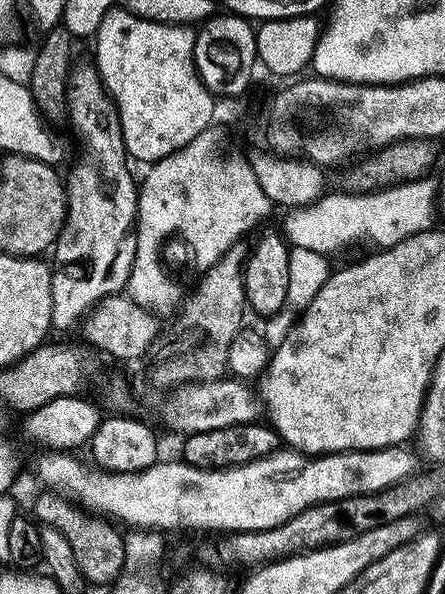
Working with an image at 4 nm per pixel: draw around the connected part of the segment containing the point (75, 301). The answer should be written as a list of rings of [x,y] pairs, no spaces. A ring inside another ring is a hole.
[[[87,62],[80,68],[78,65],[71,72],[67,83],[66,111],[71,116],[71,124],[75,127],[80,142],[83,143],[84,156],[71,173],[66,173],[67,217],[53,245],[55,260],[59,263],[59,269],[56,267],[51,274],[51,327],[56,333],[67,332],[70,328],[78,329],[83,317],[97,302],[101,302],[106,296],[120,295],[126,289],[137,254],[135,233],[139,214],[139,190],[137,180],[131,177],[131,172],[127,169],[129,157],[123,144],[119,112],[94,63]]]

